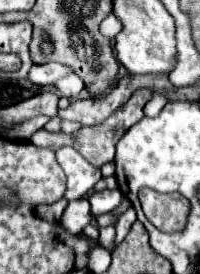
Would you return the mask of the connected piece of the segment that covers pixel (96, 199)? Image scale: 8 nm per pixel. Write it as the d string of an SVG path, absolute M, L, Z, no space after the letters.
M103 190L103 192L93 192L89 196L89 204L91 204L91 214L93 216L101 216L105 212L111 212L119 202L121 202L123 194L121 190Z

